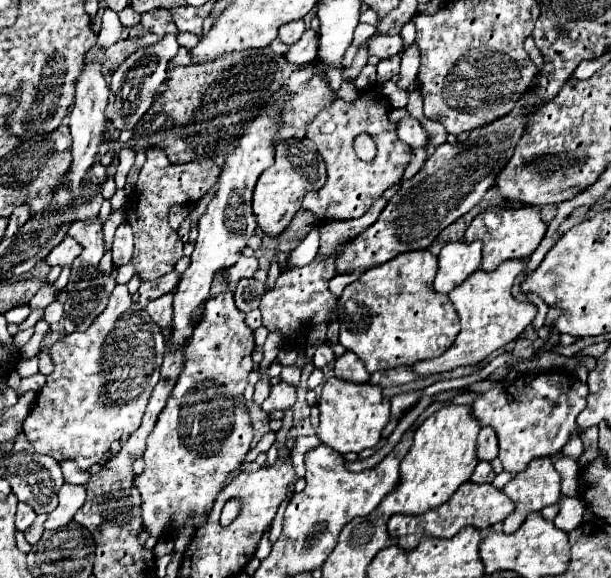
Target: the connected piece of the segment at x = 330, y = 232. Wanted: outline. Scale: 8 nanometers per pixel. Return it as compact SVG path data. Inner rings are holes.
M377 199L369 207L369 211L363 217L359 217L357 221L325 221L321 223L319 225L320 245L317 257L327 257L335 253L347 239L361 235L369 225L375 223L375 219L379 217L385 203L387 203L385 199Z

